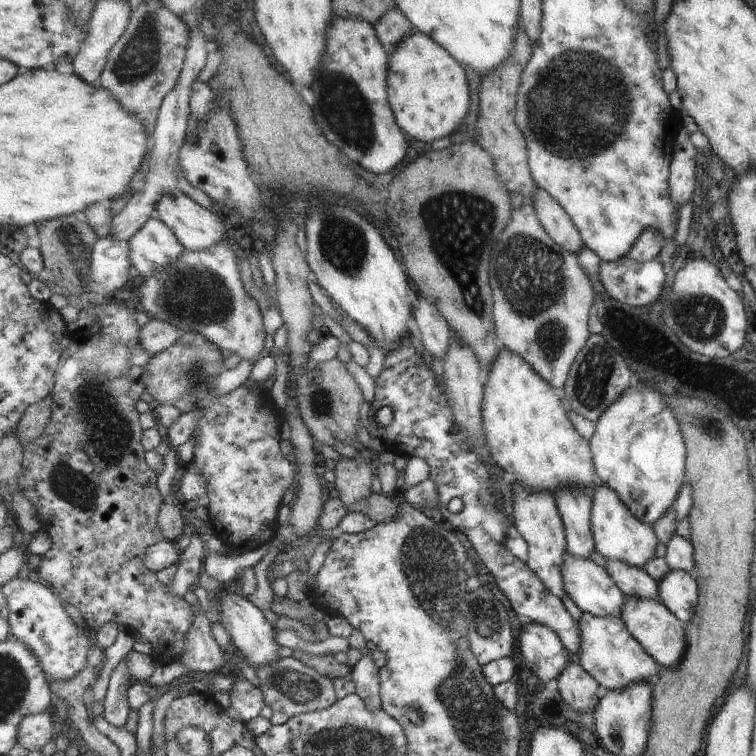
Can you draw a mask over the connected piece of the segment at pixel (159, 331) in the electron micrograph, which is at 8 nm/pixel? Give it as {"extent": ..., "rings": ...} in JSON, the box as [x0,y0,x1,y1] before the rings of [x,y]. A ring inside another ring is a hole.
{"extent":[140,319,182,356],"rings":[[[153,319],[142,328],[140,341],[143,348],[153,356],[174,346],[181,336],[182,332],[178,327],[166,321]]]}

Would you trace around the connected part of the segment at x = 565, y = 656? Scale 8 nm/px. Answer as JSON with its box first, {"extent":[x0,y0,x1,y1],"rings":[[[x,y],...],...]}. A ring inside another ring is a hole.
{"extent":[519,623,569,684],"rings":[[[529,623],[519,636],[527,666],[546,684],[554,682],[569,667],[569,652],[551,628]]]}

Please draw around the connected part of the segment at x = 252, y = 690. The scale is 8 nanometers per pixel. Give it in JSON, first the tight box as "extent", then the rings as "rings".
{"extent":[229,679,266,722],"rings":[[[243,679],[233,684],[229,694],[232,707],[239,713],[243,722],[249,722],[257,716],[261,717],[261,710],[266,703],[259,687],[255,687],[249,680]]]}

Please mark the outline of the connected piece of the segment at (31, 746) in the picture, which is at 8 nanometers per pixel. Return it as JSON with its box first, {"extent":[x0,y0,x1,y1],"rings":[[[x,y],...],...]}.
{"extent":[18,710,55,751],"rings":[[[51,710],[45,713],[28,715],[19,726],[18,743],[27,751],[39,751],[49,744],[55,736],[55,724],[50,716]]]}

